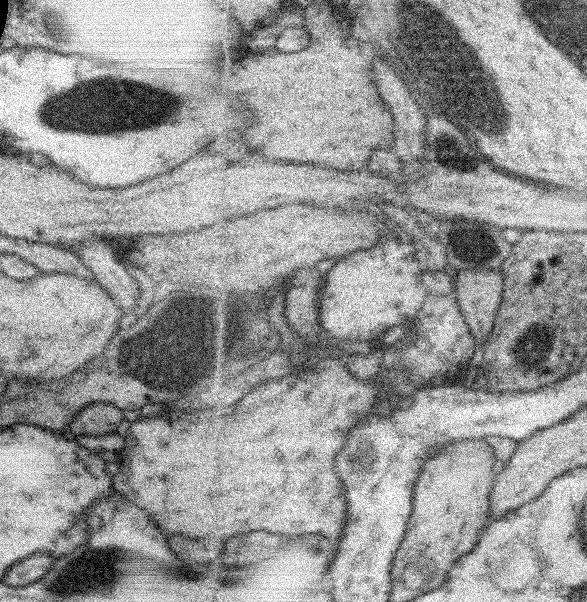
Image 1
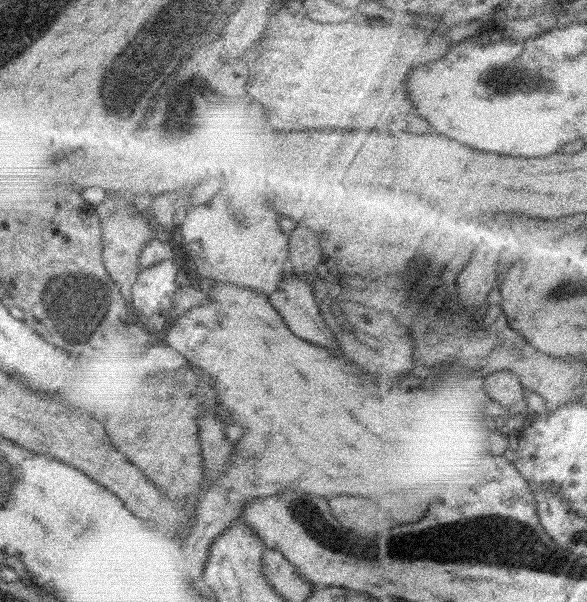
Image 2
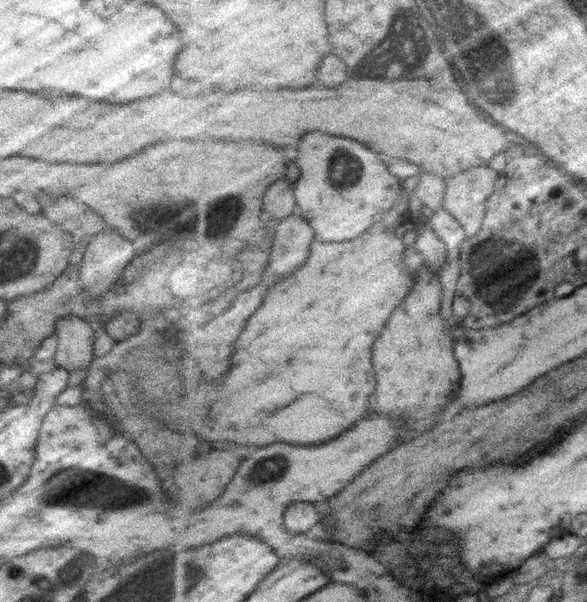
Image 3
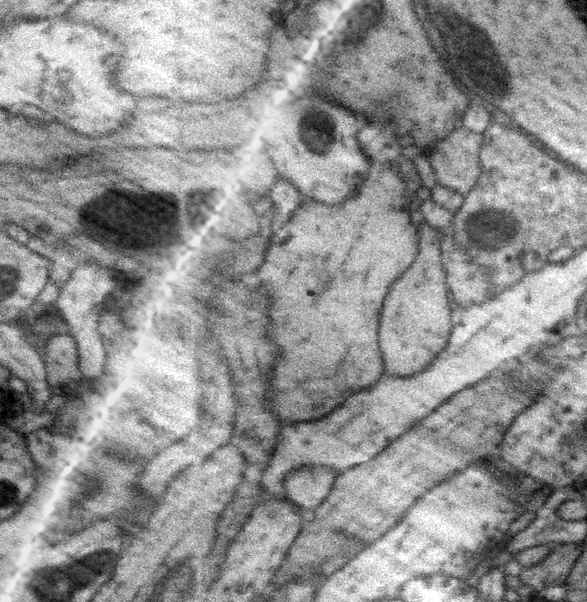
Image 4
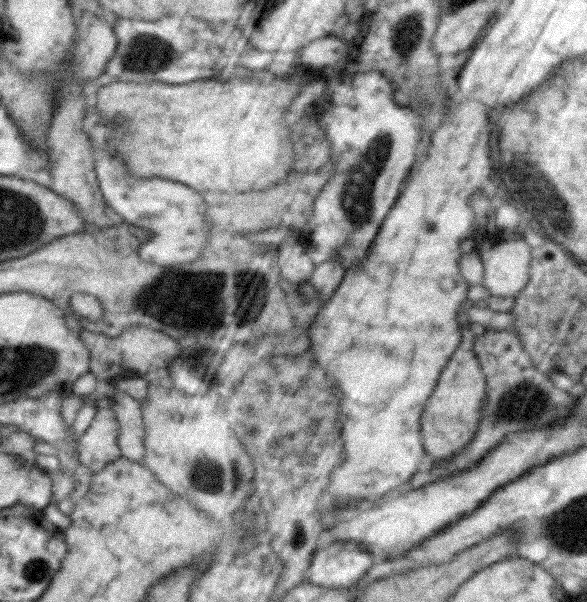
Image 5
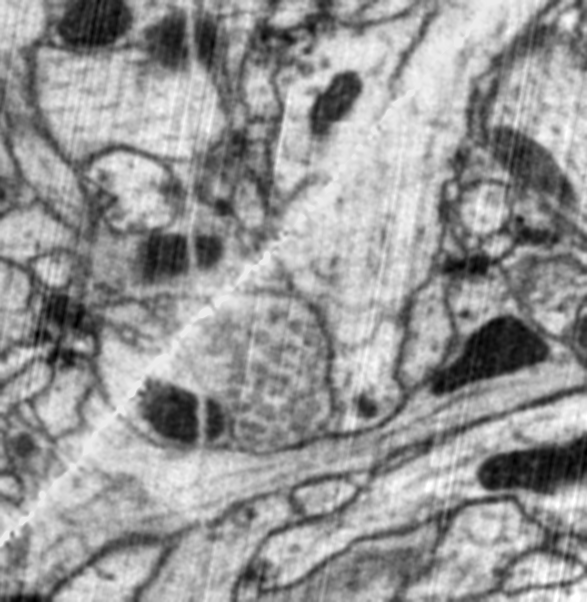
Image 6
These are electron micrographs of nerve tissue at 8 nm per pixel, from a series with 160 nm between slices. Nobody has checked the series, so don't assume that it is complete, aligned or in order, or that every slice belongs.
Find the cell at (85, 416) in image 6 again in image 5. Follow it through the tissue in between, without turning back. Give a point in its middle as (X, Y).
(131, 432)

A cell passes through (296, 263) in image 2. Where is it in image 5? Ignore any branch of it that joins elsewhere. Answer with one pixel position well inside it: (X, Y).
(298, 267)

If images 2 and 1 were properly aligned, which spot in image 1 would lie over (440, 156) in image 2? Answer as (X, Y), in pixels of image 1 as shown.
(179, 184)

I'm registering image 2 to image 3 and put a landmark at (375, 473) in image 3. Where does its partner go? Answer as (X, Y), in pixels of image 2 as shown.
(194, 507)

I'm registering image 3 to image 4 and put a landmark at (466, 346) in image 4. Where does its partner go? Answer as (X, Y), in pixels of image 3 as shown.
(466, 377)

